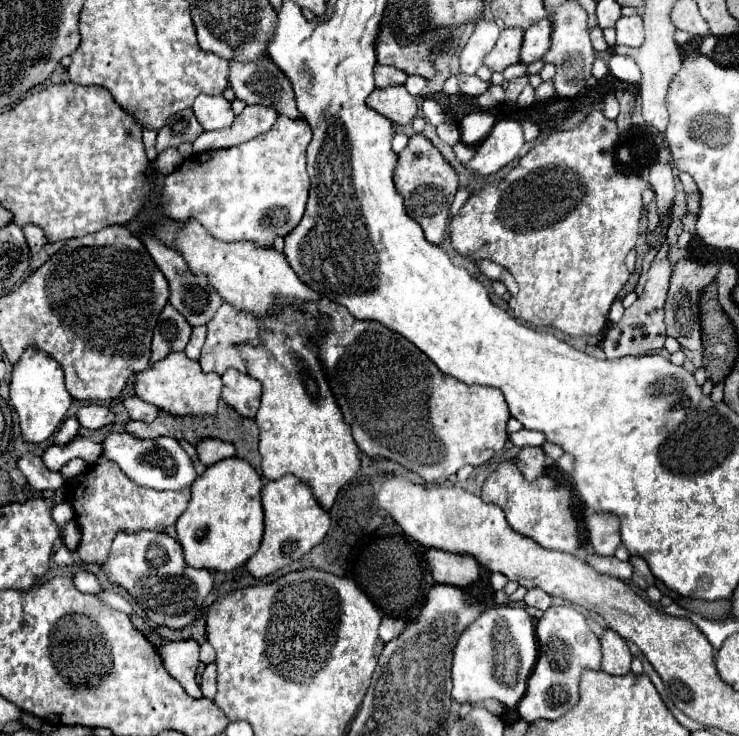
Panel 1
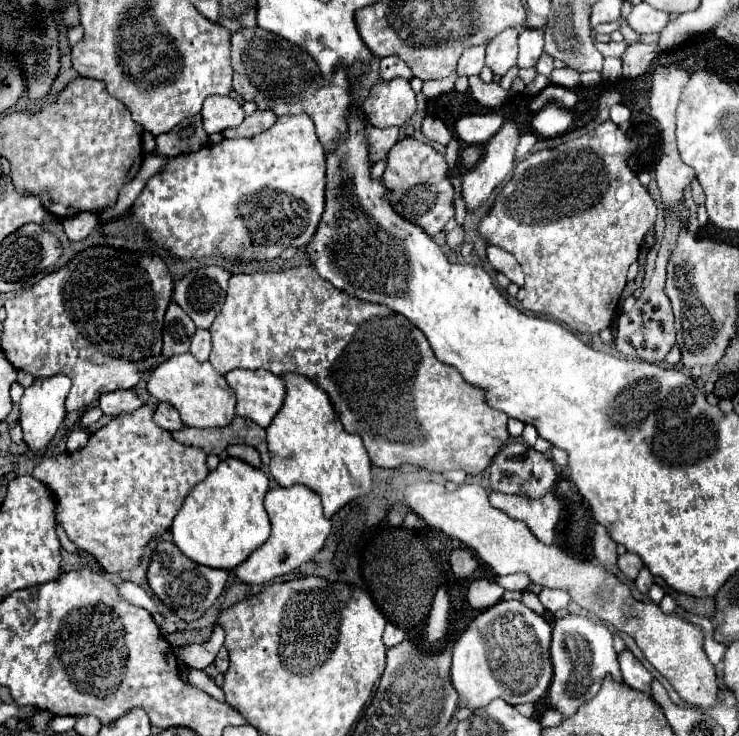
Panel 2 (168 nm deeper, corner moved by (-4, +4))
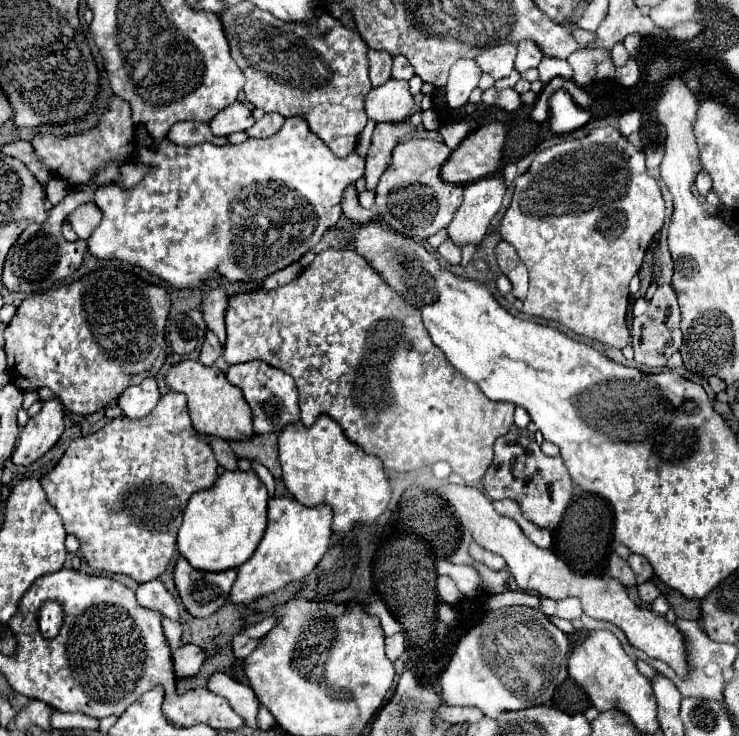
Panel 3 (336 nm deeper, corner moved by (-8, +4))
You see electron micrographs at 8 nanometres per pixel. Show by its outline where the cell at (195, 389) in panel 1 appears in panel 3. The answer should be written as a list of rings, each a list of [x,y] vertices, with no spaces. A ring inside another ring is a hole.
[[[180,360],[166,372],[166,386],[174,392],[182,392],[188,400],[188,414],[192,418],[192,426],[210,436],[220,436],[224,440],[246,440],[254,434],[252,430],[252,414],[248,402],[240,388],[228,384],[226,374],[216,366],[204,366],[198,360]]]

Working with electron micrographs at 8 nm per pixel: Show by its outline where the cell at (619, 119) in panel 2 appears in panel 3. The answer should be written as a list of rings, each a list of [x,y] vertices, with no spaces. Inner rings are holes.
[[[632,110],[632,112],[626,112],[620,116],[620,132],[624,136],[630,136],[634,130],[640,128],[640,120],[642,120],[642,114],[638,110]]]

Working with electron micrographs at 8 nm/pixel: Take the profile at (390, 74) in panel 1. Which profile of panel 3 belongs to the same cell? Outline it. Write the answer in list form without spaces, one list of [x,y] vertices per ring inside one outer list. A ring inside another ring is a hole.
[[[400,54],[394,58],[394,66],[392,66],[392,78],[396,80],[410,80],[414,76],[414,68],[410,66],[410,62]]]

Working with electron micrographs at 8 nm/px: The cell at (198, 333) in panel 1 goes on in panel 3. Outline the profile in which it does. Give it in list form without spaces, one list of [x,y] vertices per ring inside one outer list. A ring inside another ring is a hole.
[[[206,332],[198,360],[206,366],[212,366],[220,354],[222,354],[222,346],[218,342],[218,336],[214,332]]]

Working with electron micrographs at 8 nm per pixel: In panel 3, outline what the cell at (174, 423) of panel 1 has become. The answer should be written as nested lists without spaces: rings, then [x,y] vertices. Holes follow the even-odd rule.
[[[254,434],[248,440],[230,440],[228,442],[232,452],[238,458],[248,458],[248,460],[258,460],[260,464],[264,464],[274,478],[282,476],[280,470],[280,462],[278,462],[278,442],[276,442],[276,434]]]

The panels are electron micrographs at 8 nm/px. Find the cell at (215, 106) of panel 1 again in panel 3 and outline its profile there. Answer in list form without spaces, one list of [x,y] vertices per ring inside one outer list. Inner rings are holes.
[[[234,102],[228,108],[222,108],[212,120],[210,120],[210,130],[216,136],[228,136],[232,132],[244,132],[254,124],[252,112],[248,106],[242,102]]]

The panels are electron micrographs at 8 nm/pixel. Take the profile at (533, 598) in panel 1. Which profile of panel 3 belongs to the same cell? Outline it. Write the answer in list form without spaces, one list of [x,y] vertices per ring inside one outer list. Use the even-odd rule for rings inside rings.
[[[574,596],[562,598],[562,600],[548,600],[548,602],[544,598],[542,600],[542,610],[546,614],[552,614],[552,616],[558,616],[558,618],[564,618],[564,620],[574,620],[574,618],[582,616],[580,600],[574,598]]]

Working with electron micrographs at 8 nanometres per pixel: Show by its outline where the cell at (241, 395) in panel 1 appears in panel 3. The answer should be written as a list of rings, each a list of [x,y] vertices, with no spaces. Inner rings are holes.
[[[244,362],[244,364],[230,366],[226,372],[226,378],[230,384],[238,386],[244,392],[244,398],[252,408],[254,432],[258,432],[258,434],[278,432],[286,424],[298,420],[298,412],[300,412],[298,410],[298,392],[296,392],[296,384],[294,384],[292,376],[288,376],[268,364],[262,364],[262,362]]]

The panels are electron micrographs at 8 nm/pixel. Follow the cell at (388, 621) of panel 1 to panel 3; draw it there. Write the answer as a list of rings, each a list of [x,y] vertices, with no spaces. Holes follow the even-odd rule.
[[[402,632],[386,636],[386,656],[394,662],[406,650],[406,638]]]

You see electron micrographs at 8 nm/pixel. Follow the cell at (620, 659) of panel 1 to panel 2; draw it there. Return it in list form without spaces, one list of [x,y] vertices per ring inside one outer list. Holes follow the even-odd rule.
[[[624,650],[620,656],[620,670],[622,670],[622,676],[624,676],[624,682],[634,688],[634,690],[640,690],[644,694],[648,694],[652,698],[652,682],[654,682],[654,676],[632,656],[630,650]]]

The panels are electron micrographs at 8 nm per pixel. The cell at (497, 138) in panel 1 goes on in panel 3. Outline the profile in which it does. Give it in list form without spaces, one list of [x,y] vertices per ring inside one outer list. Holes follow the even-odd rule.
[[[502,174],[486,176],[464,186],[464,202],[448,226],[448,238],[460,246],[478,244],[490,220],[500,210],[506,184]]]

